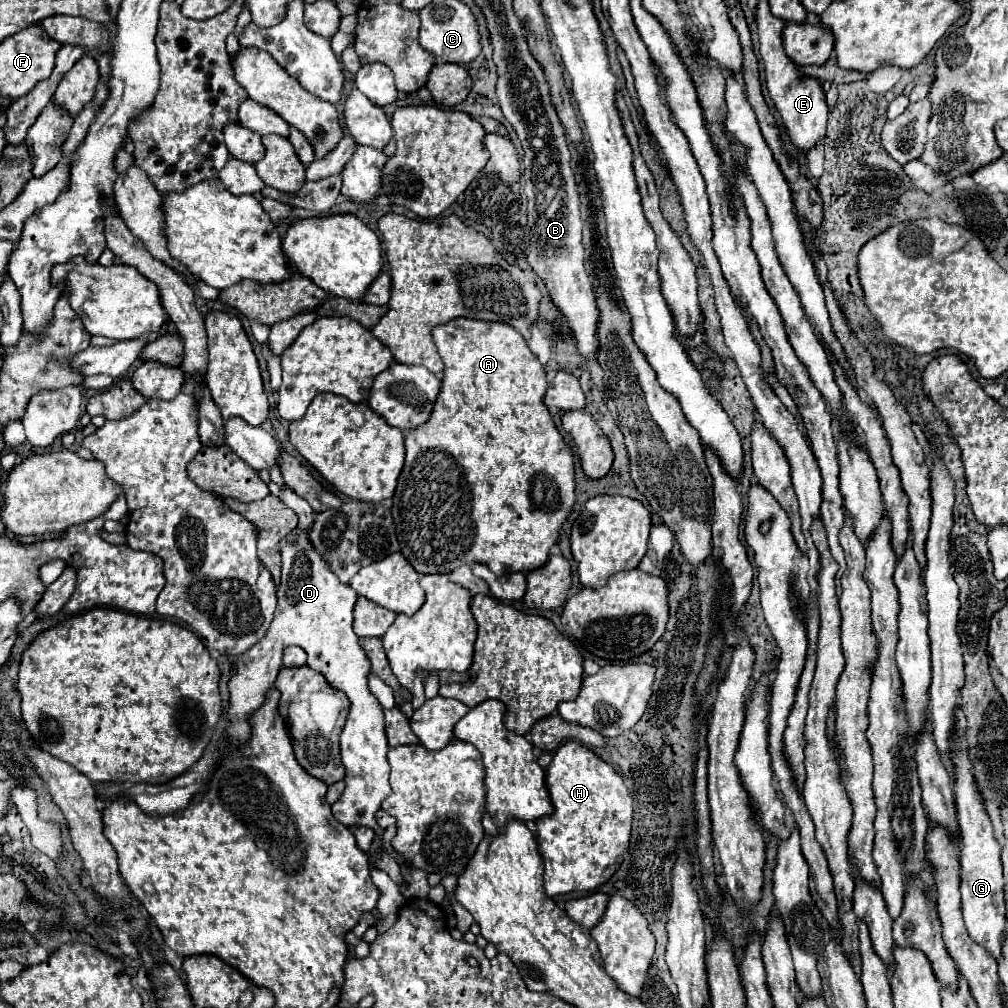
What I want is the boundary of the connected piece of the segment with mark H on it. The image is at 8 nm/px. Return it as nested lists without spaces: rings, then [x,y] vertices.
[[[579,742],[559,746],[547,768],[547,788],[555,814],[537,820],[539,852],[545,862],[545,892],[549,896],[593,892],[611,880],[629,848],[633,818],[631,794],[613,766]]]

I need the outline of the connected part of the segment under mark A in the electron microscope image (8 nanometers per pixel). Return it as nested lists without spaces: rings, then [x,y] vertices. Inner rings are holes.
[[[455,318],[453,322],[447,322],[445,326],[433,328],[433,340],[437,344],[439,356],[445,364],[445,378],[441,384],[441,394],[433,412],[433,418],[429,420],[429,426],[425,430],[409,430],[405,432],[405,446],[407,446],[407,458],[405,468],[401,472],[401,478],[397,482],[397,490],[393,494],[393,522],[397,528],[397,540],[401,546],[401,554],[411,562],[411,566],[419,574],[449,574],[455,568],[463,564],[475,564],[481,562],[493,574],[515,574],[515,572],[531,572],[539,566],[545,566],[549,560],[551,546],[559,540],[559,530],[563,522],[573,512],[575,504],[575,462],[573,462],[573,450],[563,440],[559,430],[555,428],[555,422],[543,404],[543,396],[547,392],[547,378],[545,368],[535,358],[535,354],[529,350],[527,342],[517,334],[511,326],[499,324],[499,322],[481,322],[481,320],[467,320],[467,318]]]

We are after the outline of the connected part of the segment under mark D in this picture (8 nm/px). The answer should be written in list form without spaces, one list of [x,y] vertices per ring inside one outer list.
[[[307,532],[299,536],[295,544],[281,540],[283,576],[277,592],[277,610],[267,634],[251,646],[247,652],[233,660],[235,674],[227,682],[229,708],[227,708],[227,744],[239,748],[251,736],[249,718],[265,702],[265,694],[273,688],[281,668],[283,648],[289,644],[301,646],[307,654],[307,664],[321,672],[331,688],[347,694],[351,708],[341,732],[341,758],[347,768],[345,792],[339,802],[333,804],[333,816],[345,826],[369,826],[375,828],[375,812],[381,808],[383,798],[389,794],[389,764],[387,764],[387,736],[383,706],[371,694],[367,678],[371,674],[371,662],[365,650],[359,646],[359,638],[353,632],[353,606],[357,594],[349,584],[341,584],[339,578],[321,562],[321,556],[309,546]]]

